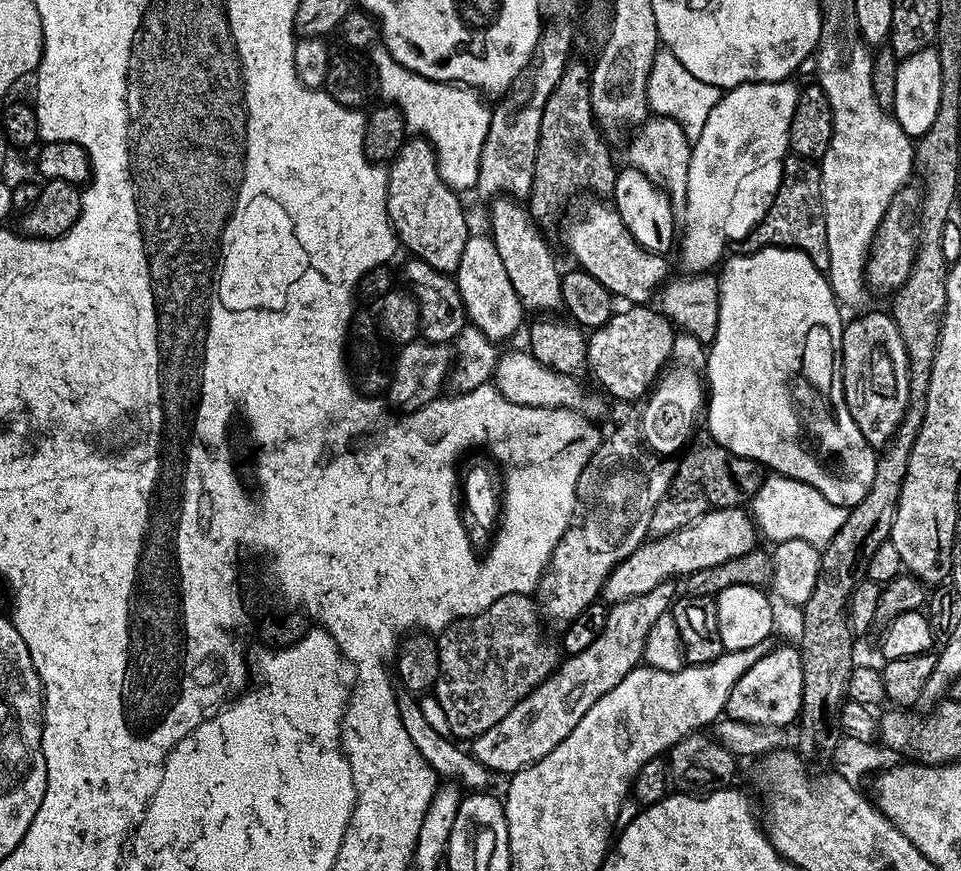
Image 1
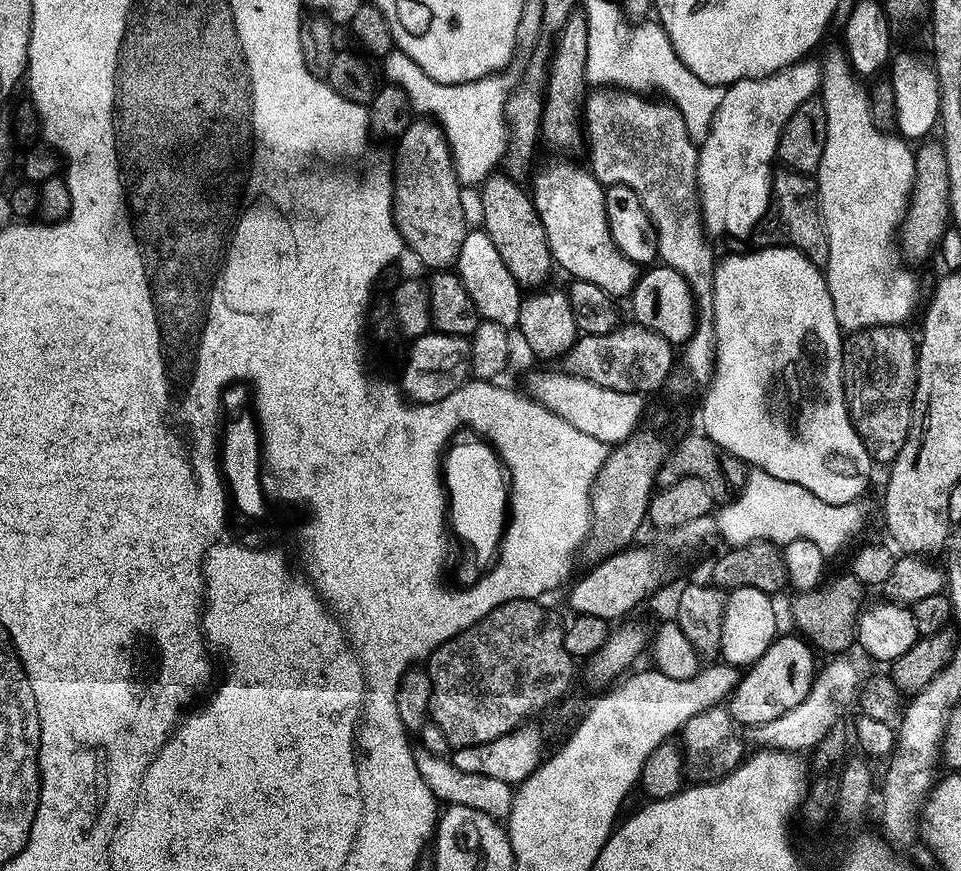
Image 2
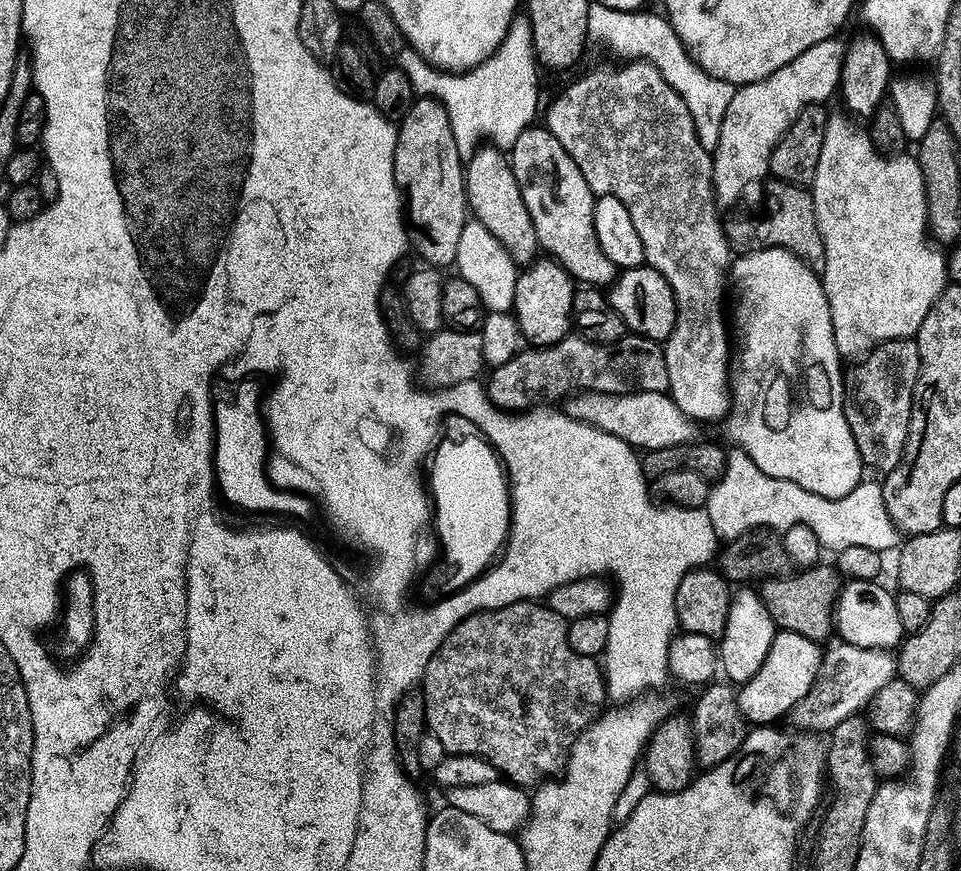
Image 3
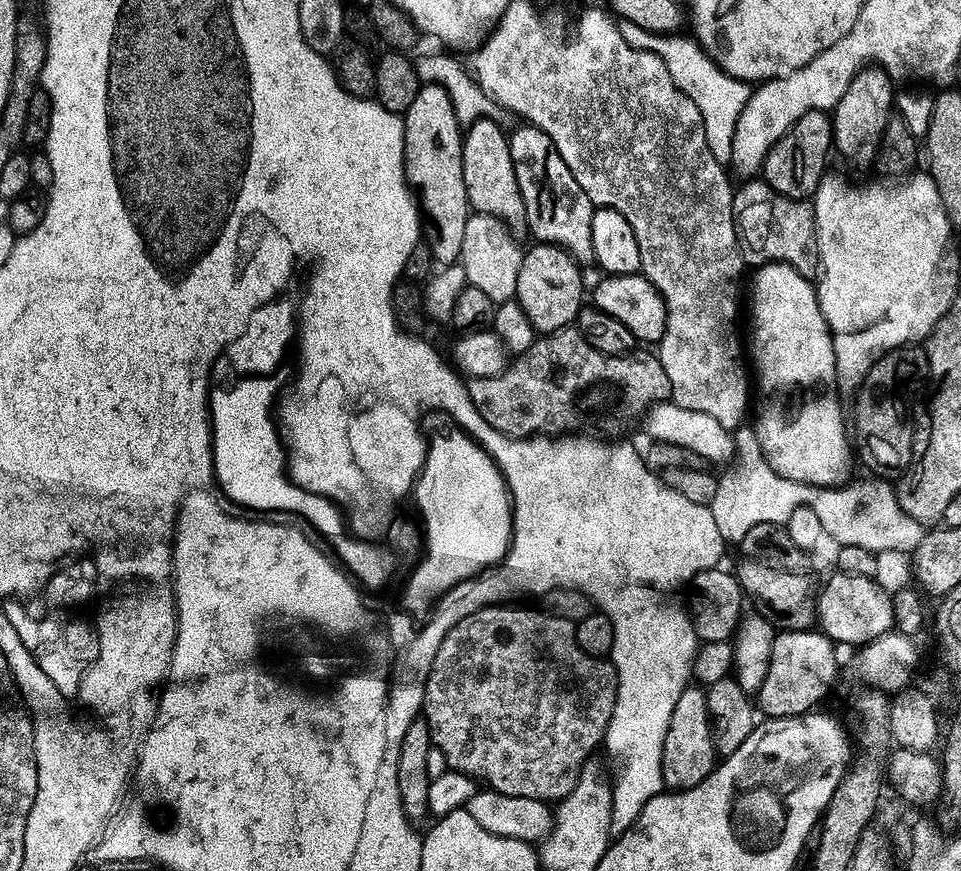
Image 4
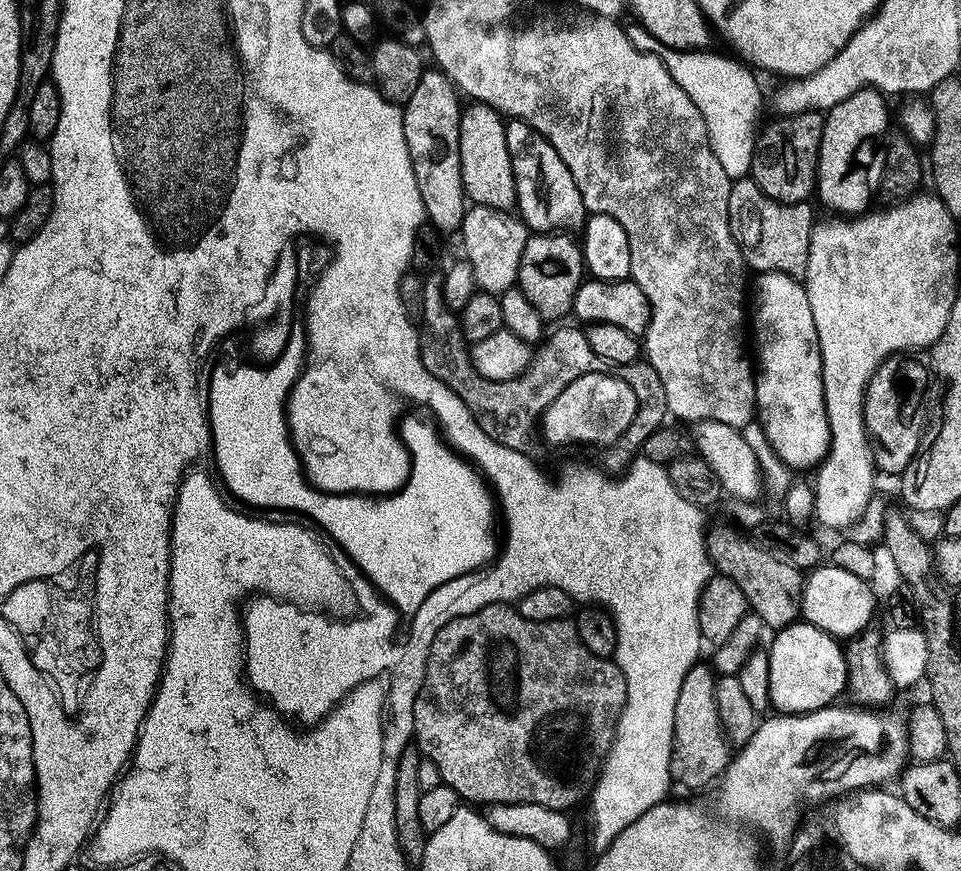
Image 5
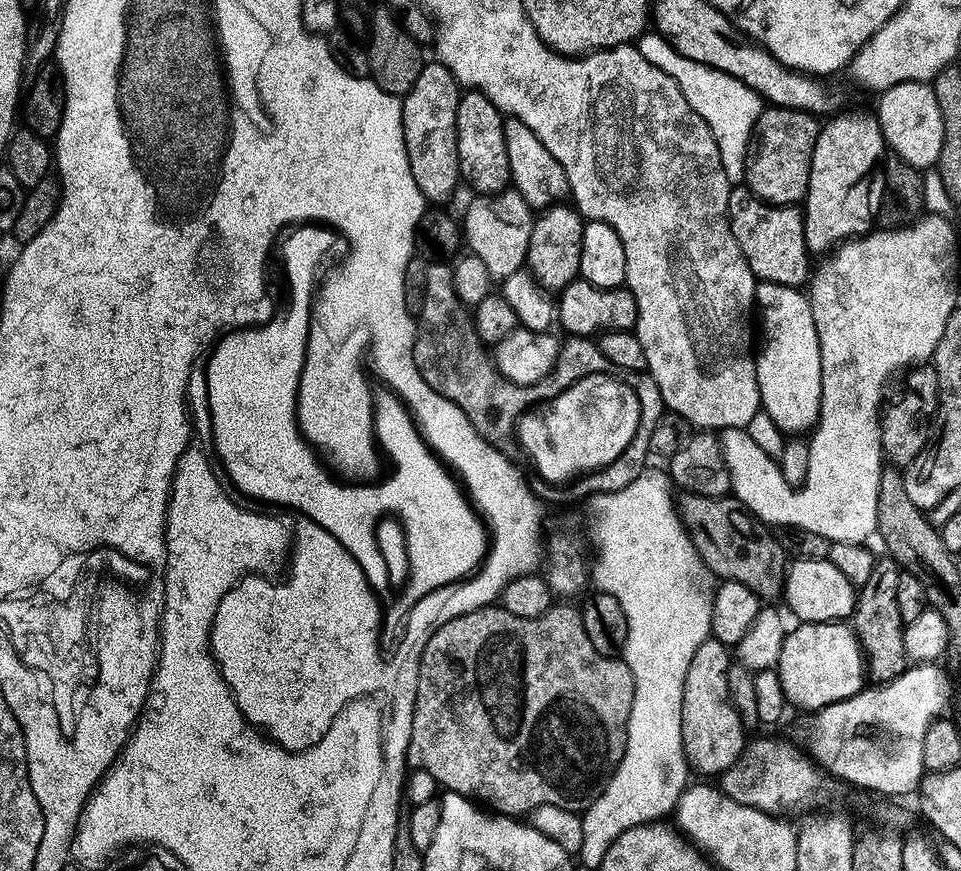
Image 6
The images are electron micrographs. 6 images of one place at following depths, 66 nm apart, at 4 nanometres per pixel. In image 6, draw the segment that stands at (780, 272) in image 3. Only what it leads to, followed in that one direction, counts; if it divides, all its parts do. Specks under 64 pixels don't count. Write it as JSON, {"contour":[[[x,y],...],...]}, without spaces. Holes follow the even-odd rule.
{"contour":[[[757,283],[755,307],[758,309],[758,328],[764,331],[764,345],[759,345],[756,356],[756,377],[760,387],[760,407],[773,419],[784,434],[804,434],[815,429],[820,418],[822,394],[822,362],[818,330],[812,313],[812,301],[803,296],[800,288],[781,284]]]}

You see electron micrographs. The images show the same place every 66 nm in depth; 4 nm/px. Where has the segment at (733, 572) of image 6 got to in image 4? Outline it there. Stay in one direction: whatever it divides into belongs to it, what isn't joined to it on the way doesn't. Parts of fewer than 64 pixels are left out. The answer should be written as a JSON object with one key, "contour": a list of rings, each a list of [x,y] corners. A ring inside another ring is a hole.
{"contour":[[[747,558],[739,561],[734,575],[740,583],[740,591],[753,604],[755,611],[772,624],[776,630],[807,632],[817,623],[816,598],[818,584],[811,580],[808,572],[783,572],[769,564]]]}

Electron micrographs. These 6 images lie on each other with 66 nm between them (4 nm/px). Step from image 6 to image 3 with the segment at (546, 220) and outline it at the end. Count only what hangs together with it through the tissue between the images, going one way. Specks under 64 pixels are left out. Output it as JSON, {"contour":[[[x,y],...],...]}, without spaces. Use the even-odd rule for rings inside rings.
{"contour":[[[537,258],[517,275],[512,312],[520,335],[529,345],[545,348],[557,344],[573,331],[572,307],[577,285],[566,269],[553,258]]]}

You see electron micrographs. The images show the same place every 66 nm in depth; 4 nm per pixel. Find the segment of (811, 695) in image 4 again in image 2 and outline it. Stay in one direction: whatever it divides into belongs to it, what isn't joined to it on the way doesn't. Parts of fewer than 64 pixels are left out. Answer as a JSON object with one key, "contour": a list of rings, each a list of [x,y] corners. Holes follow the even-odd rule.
{"contour":[[[777,635],[773,643],[766,649],[760,658],[754,661],[743,675],[736,681],[736,689],[732,692],[730,699],[727,701],[726,707],[729,713],[736,720],[737,725],[751,726],[773,721],[782,714],[786,714],[788,710],[797,706],[807,696],[807,692],[811,690],[813,677],[818,671],[818,663],[812,657],[814,653],[813,645],[799,635],[792,636]]]}

